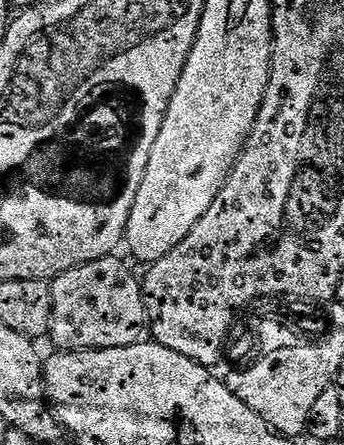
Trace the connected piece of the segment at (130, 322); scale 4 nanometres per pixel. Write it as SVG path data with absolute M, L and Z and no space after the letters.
M116 254L103 257L99 261L84 263L67 269L52 280L50 325L48 338L53 338L54 348L63 351L98 351L99 349L123 349L127 345L142 342L147 335L147 312L145 293L140 278L133 276L133 271L117 259Z

